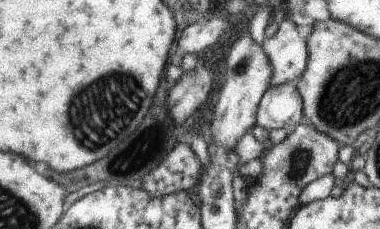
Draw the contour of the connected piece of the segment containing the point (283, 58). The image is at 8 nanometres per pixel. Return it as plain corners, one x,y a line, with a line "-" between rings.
285,17
275,34
262,42
263,52
271,66
269,87
295,83
307,66
307,38
299,36
296,27

